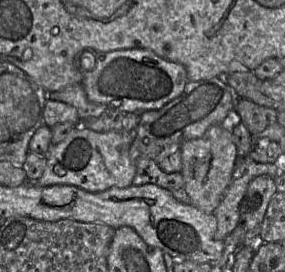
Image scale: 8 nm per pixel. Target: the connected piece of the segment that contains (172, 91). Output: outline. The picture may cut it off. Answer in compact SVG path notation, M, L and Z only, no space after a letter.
M119 49L105 53L85 50L79 61L83 74L81 85L88 100L116 108L124 114L141 114L162 108L183 93L188 81L183 65L163 59L147 49Z

